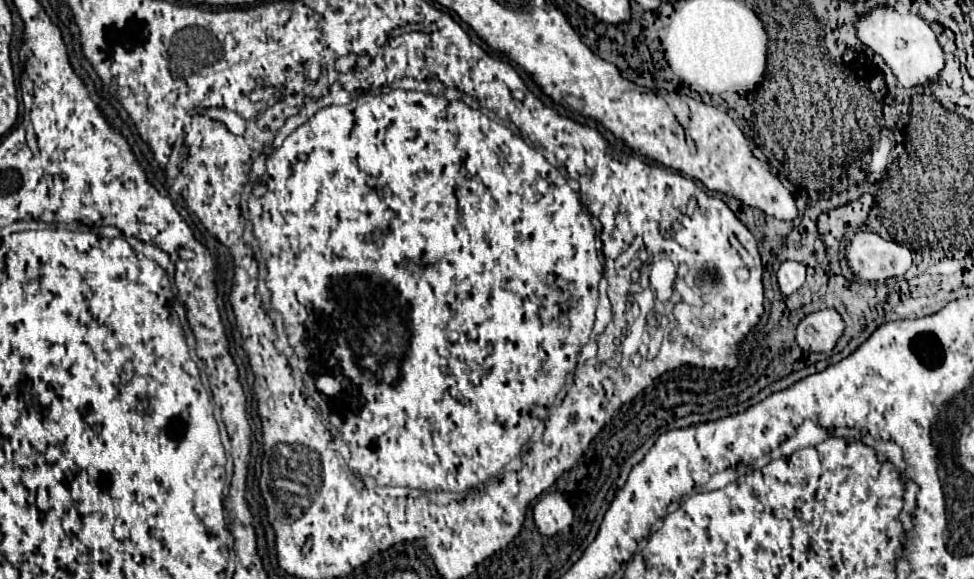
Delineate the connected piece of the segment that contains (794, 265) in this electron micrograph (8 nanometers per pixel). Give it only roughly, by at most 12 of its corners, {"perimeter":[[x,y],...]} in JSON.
{"perimeter":[[785,262],[777,270],[779,292],[791,296],[805,284],[805,266]]}

